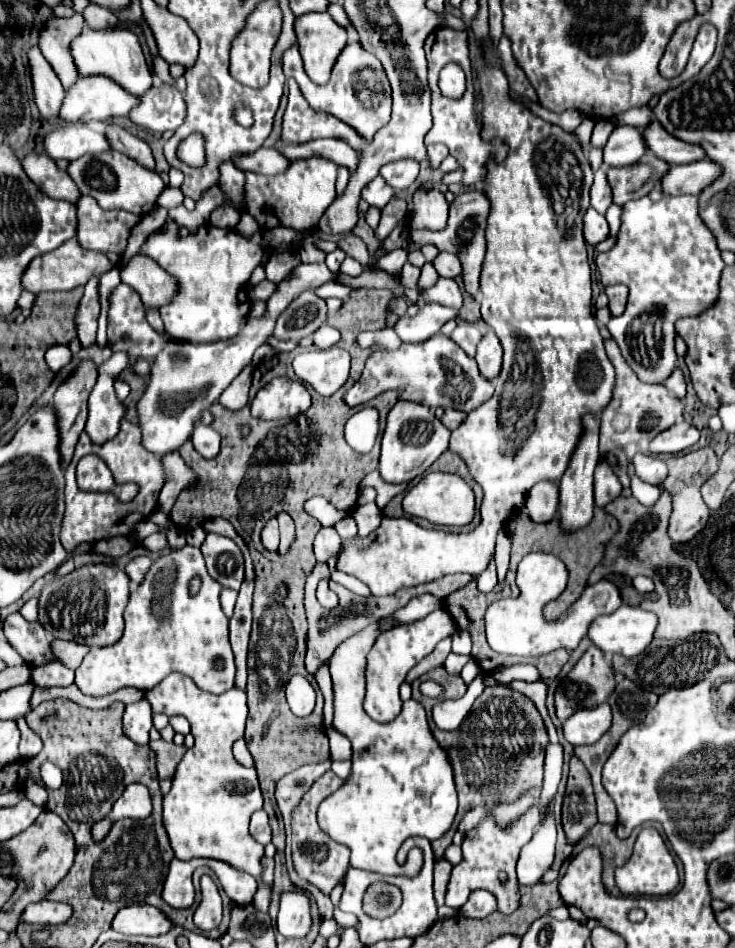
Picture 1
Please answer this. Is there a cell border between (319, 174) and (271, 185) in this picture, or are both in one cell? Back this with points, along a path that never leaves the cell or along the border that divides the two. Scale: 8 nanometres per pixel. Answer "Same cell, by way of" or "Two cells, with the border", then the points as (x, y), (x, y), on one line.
Same cell, by way of (286, 192)

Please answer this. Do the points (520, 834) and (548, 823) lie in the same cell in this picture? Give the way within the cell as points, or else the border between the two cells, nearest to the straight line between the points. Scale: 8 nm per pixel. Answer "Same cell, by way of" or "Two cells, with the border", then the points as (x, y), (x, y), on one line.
Two cells, with the border (520, 885), (516, 875), (516, 865), (522, 849), (533, 839), (534, 833), (542, 819)

